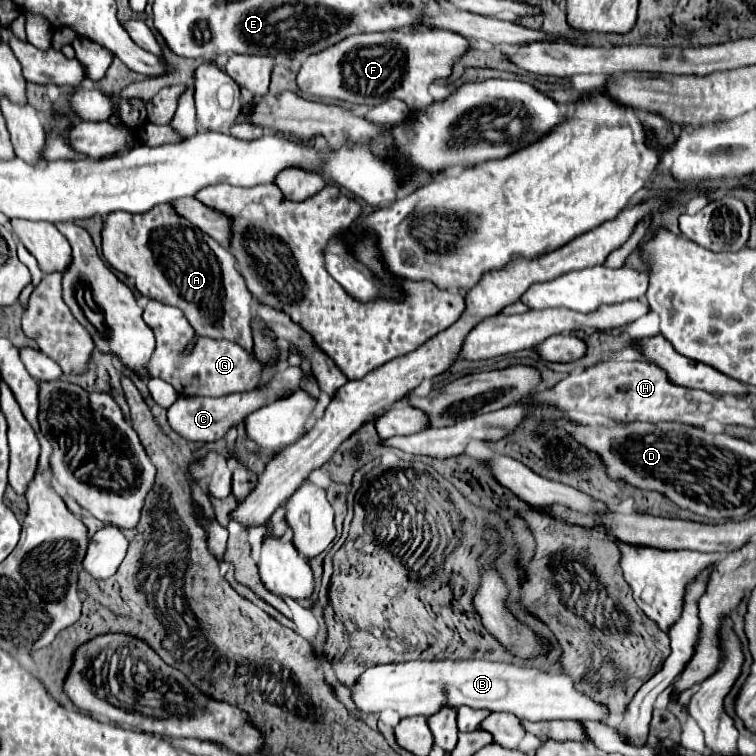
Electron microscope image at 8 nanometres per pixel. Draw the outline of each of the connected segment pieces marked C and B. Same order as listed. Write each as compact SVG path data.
M284 366L264 388L260 390L252 390L252 392L244 392L244 394L232 394L232 396L224 396L224 398L202 398L202 396L178 396L178 400L168 408L168 422L170 426L184 436L186 440L194 440L194 442L216 442L220 438L226 436L226 432L236 426L240 420L244 420L248 414L256 412L258 408L266 406L268 400L278 398L282 392L294 392L298 390L300 378L304 378L304 372L296 366Z
M416 660L402 664L384 664L368 668L360 684L364 690L354 694L354 702L362 712L382 712L386 708L404 716L430 718L440 708L484 708L490 712L510 712L520 720L604 720L608 710L580 694L572 678L562 672L544 672L522 668L508 662L486 660Z

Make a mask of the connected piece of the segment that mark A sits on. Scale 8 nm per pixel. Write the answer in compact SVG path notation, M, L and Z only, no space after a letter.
M156 206L144 214L112 212L104 220L102 252L112 268L134 280L144 298L176 306L184 312L196 336L232 340L252 352L252 296L236 270L230 250L172 214L172 206Z

